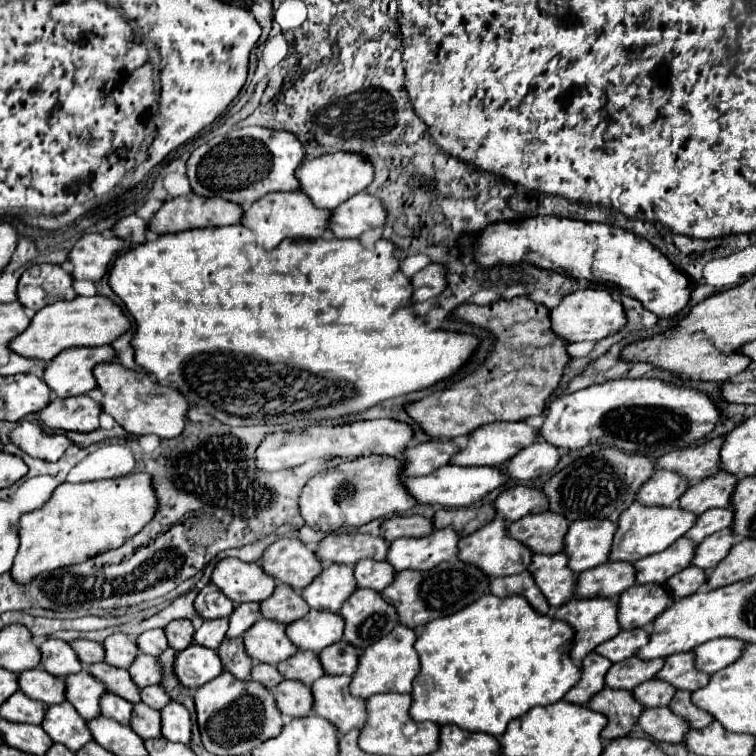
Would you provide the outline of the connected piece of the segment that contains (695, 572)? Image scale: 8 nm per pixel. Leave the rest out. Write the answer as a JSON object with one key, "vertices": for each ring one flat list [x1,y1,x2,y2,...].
{"vertices":[[694,565,682,569,678,575,670,577,666,581,666,589,670,591,670,595,674,599,680,599,680,597,688,597,692,593,696,593,698,589,702,589,706,583,706,573]]}

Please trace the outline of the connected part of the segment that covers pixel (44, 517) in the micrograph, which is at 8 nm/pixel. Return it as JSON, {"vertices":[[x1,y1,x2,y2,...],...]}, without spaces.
{"vertices":[[132,473,114,479,62,483,56,487,50,503,30,515,22,515,20,549,12,565,18,583,28,583,34,575,58,567,84,563,86,559,124,545,126,539,140,533,154,519,158,499,148,473]]}

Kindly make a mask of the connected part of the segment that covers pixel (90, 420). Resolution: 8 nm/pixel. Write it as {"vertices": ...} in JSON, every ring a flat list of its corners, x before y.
{"vertices":[[88,395,54,399,44,411,38,413,40,421,50,429,64,431,94,431,98,429,98,417,102,413,102,405,92,401]]}

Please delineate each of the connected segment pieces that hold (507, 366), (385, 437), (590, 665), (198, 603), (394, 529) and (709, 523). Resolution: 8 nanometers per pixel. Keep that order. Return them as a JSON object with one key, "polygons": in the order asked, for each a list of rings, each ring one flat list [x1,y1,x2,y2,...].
{"polygons":[[[522,295,510,301,498,299,486,307,466,303,454,311,454,317,494,333,494,351,482,367,474,369,462,381,410,403,406,407,408,415,436,439,470,435,474,429,496,421,522,421,540,415,550,395,558,389,562,373,570,361,566,339,550,329,550,309]],[[374,419,374,421,354,421,338,427,310,427,302,433,274,433,264,439,264,443,256,451,258,469,278,471,286,467,298,467,308,459,316,459,322,455,332,457,360,457,360,455,402,455,406,445,412,441,412,427,394,419]],[[590,653,582,659,582,677,580,681,566,693,564,701,568,703,576,703,576,705,586,705,590,701,592,695,596,695,598,689,604,687,604,675,606,671,610,669,610,661,596,655,596,653]],[[206,585,196,595,194,609,204,621,222,619,222,617,230,617,230,611,234,609,234,603,230,599,226,599,226,595,222,595,222,591,218,591,218,587]],[[394,515,384,519,380,525,380,535,388,543,398,537,422,537,432,531,432,521,422,515]],[[710,509,710,511,704,511,696,517,696,523,690,531,686,531,686,537,692,539,694,543,700,543,704,537,720,531,720,529,726,529,732,525,732,519,734,519,734,513,730,509]]]}

